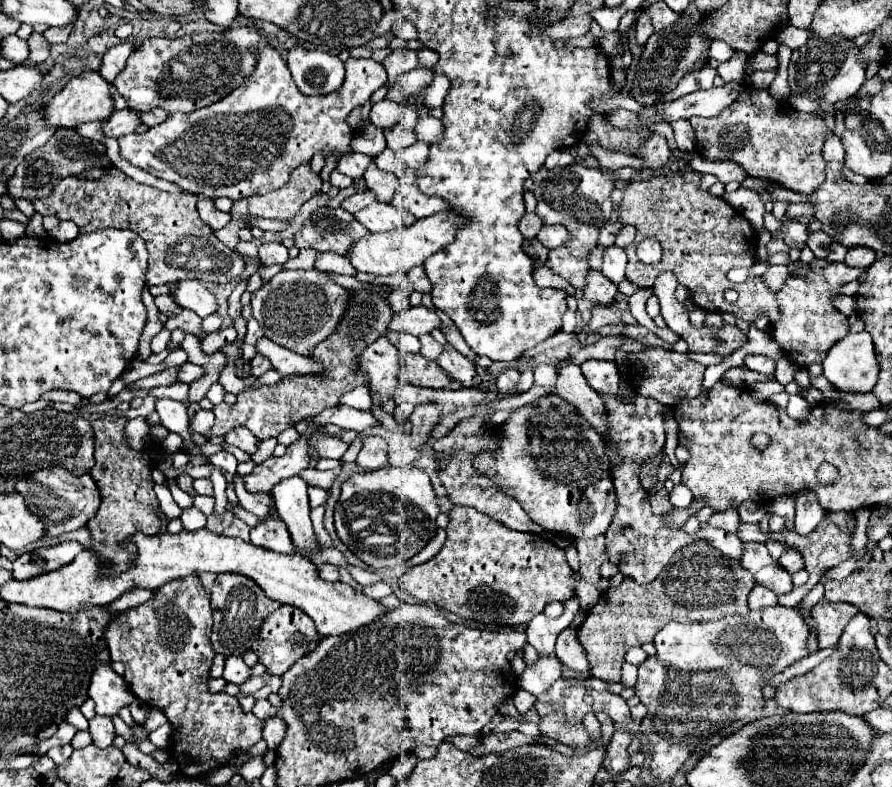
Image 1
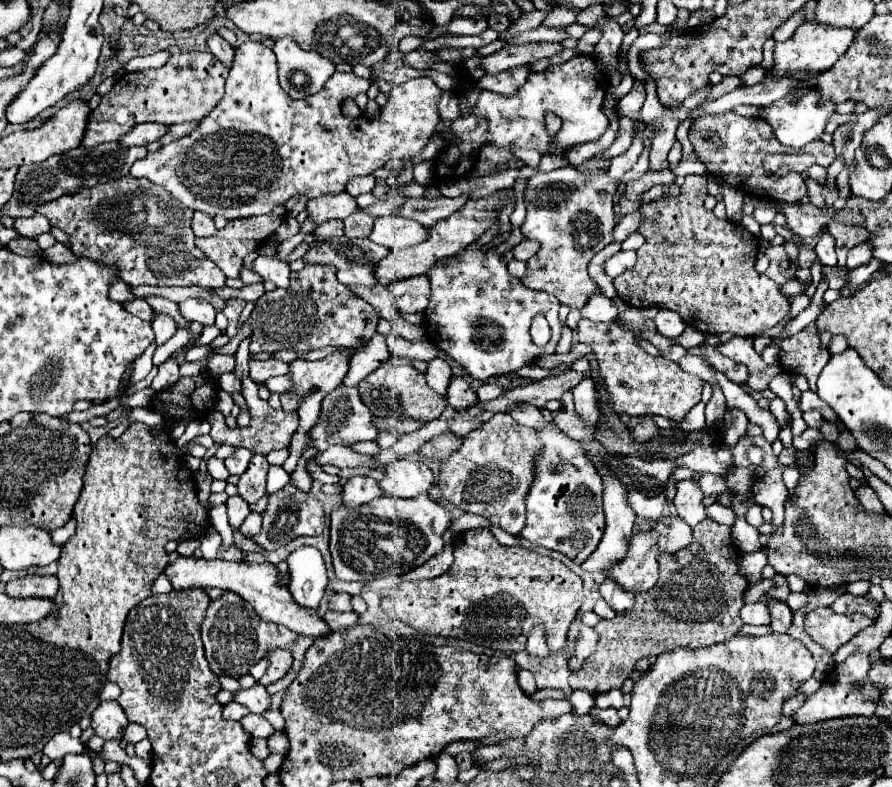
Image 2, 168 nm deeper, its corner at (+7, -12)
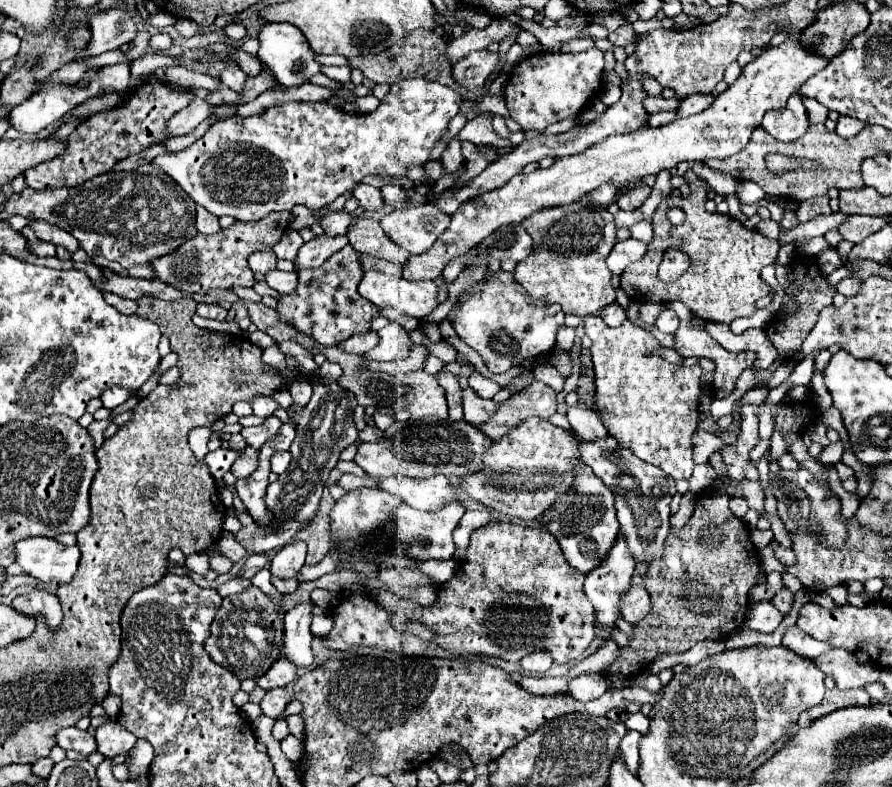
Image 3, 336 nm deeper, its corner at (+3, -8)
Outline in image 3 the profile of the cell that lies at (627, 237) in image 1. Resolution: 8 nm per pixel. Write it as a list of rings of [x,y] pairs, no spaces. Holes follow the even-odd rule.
[[[641,220],[641,222],[637,222],[635,226],[631,226],[631,236],[647,244],[647,242],[653,238],[653,228],[651,228],[651,222]]]

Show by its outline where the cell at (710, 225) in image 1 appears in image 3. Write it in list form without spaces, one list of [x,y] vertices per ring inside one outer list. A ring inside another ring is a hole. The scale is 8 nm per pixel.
[[[705,180],[691,182],[691,196],[669,196],[665,198],[653,214],[653,240],[649,242],[647,254],[627,266],[621,274],[621,288],[633,302],[683,302],[689,310],[701,316],[707,322],[731,324],[739,316],[751,316],[757,308],[755,302],[771,292],[769,284],[763,282],[759,272],[763,266],[773,264],[777,258],[779,242],[765,238],[757,230],[747,230],[741,222],[725,214],[709,214],[705,210],[705,194],[709,190]],[[669,208],[681,208],[685,212],[685,222],[675,226],[667,218]],[[669,248],[679,248],[689,254],[691,266],[689,270],[673,284],[659,282],[657,268],[661,264],[663,252]]]

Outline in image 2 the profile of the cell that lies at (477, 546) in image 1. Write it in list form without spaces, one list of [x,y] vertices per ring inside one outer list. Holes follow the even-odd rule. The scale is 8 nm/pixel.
[[[489,528],[461,532],[455,538],[453,554],[455,562],[445,574],[421,582],[403,582],[391,596],[385,596],[381,600],[381,606],[387,616],[411,624],[413,628],[431,636],[453,636],[501,652],[525,650],[529,630],[533,628],[533,624],[543,622],[547,628],[547,644],[551,652],[565,646],[569,624],[583,602],[583,588],[581,578],[571,572],[561,560],[537,554],[523,546],[503,546],[497,542]]]

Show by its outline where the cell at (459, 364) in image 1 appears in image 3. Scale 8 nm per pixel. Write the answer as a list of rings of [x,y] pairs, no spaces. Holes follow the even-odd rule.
[[[459,378],[459,384],[463,388],[463,412],[465,420],[473,426],[481,426],[483,422],[489,422],[489,418],[495,414],[495,402],[479,398],[469,386],[467,379]]]

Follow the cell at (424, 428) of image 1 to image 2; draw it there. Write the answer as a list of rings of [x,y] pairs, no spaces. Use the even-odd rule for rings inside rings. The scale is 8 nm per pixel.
[[[397,458],[387,466],[387,476],[379,482],[387,494],[397,498],[413,498],[427,492],[435,482],[427,464],[409,458]]]

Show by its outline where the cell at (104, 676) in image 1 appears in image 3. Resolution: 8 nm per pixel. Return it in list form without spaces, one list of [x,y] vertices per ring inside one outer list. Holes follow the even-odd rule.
[[[109,722],[109,724],[103,724],[101,728],[97,728],[95,738],[99,744],[97,752],[103,754],[105,758],[115,758],[119,754],[127,754],[137,742],[137,738],[131,732],[123,730],[121,724],[117,724],[117,722]]]

